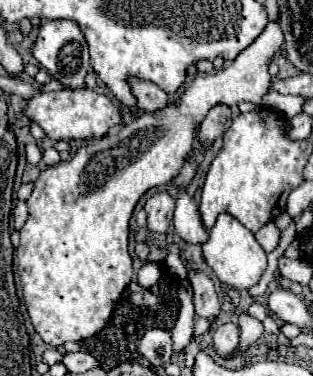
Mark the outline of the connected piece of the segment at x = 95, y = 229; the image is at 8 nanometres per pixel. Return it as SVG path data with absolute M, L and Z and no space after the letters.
M268 22L264 32L236 56L236 60L218 70L218 74L200 74L184 90L180 102L156 112L136 116L130 124L106 134L100 142L86 144L68 162L48 166L34 182L34 190L28 198L28 220L20 230L20 246L16 250L16 268L24 294L24 304L34 324L34 330L50 346L62 346L64 342L80 342L98 334L110 320L116 302L124 288L132 282L132 258L128 254L128 220L140 196L156 186L168 184L180 170L184 156L192 152L196 128L216 104L234 106L238 102L260 104L262 96L270 90L268 62L284 44L284 34L278 22Z

